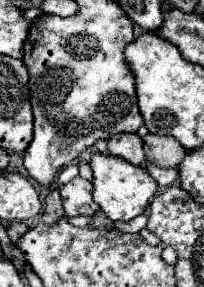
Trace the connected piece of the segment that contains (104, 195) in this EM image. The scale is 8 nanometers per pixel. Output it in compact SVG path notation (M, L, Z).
M96 153L90 161L94 171L94 201L112 221L130 221L146 211L152 197L158 191L158 183L154 177L146 173L146 169L124 163L124 159L112 159L110 155Z

